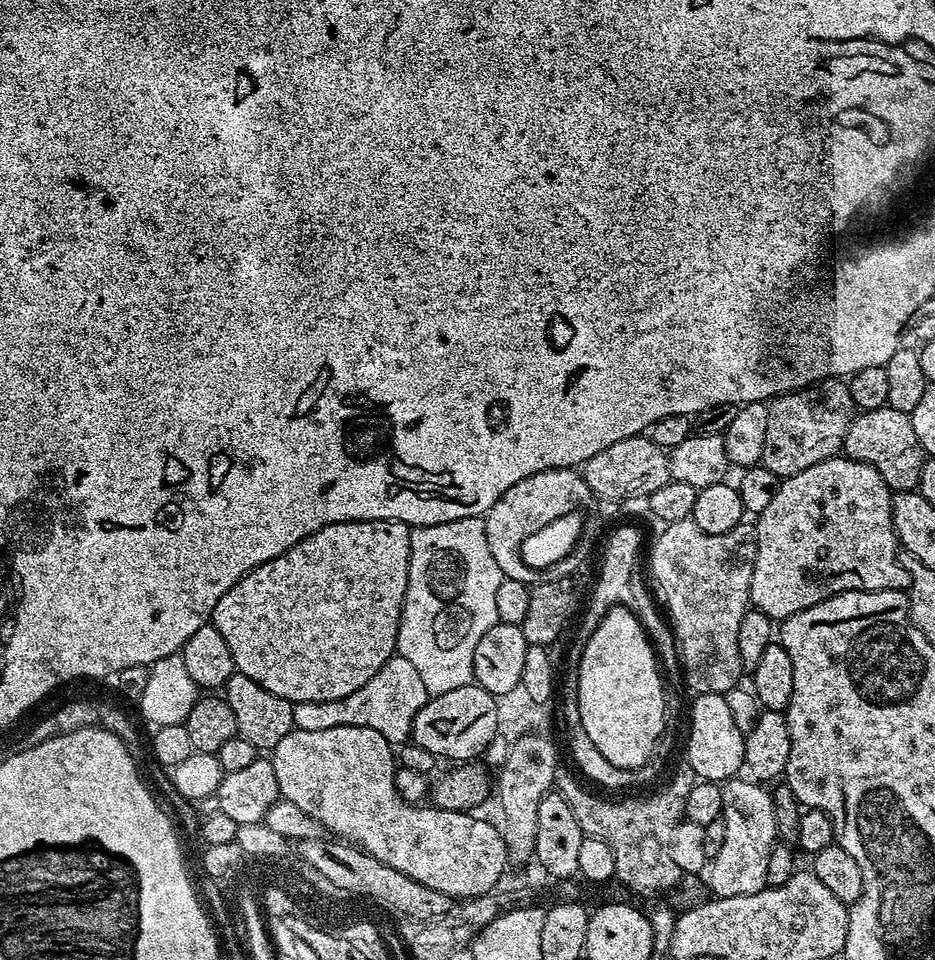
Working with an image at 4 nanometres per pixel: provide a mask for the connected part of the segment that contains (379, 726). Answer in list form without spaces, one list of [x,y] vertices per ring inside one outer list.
[[[394,654],[366,682],[366,686],[354,690],[354,694],[346,694],[346,698],[338,698],[330,702],[302,702],[292,705],[292,726],[302,730],[331,730],[334,726],[366,726],[370,730],[378,730],[382,738],[386,738],[389,744],[399,746],[411,737],[412,723],[422,710],[422,706],[429,700],[426,686],[422,677],[406,658]]]

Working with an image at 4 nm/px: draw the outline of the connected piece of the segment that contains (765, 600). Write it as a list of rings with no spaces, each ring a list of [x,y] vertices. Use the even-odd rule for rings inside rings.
[[[843,454],[831,456],[828,460],[818,462],[810,466],[810,470],[802,470],[793,476],[781,479],[774,499],[767,504],[766,510],[762,510],[754,520],[756,533],[756,557],[754,558],[754,570],[750,578],[750,594],[748,595],[751,607],[755,611],[766,614],[773,622],[782,622],[798,610],[806,610],[818,602],[822,602],[831,596],[837,596],[843,592],[873,592],[874,590],[904,590],[909,587],[908,569],[903,563],[896,564],[896,552],[898,553],[898,541],[896,531],[892,526],[892,497],[893,493],[882,482],[882,478],[869,464],[863,464],[857,460],[850,460]]]

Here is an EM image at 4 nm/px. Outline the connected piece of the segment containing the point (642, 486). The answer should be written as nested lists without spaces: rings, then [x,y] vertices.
[[[647,435],[627,436],[622,442],[614,442],[606,446],[606,450],[598,450],[594,458],[583,461],[582,475],[589,493],[597,501],[614,499],[626,502],[631,496],[647,497],[654,494],[661,486],[672,479],[670,466],[668,465],[668,452],[665,449],[654,446]]]

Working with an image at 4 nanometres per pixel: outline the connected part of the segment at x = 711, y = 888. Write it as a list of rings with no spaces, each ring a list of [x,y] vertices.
[[[751,778],[740,779],[725,780],[722,784],[722,819],[726,826],[726,838],[722,838],[722,850],[718,850],[718,854],[711,857],[706,865],[706,888],[716,898],[754,894],[765,888],[770,850],[778,840],[778,829],[772,817],[771,791]]]

